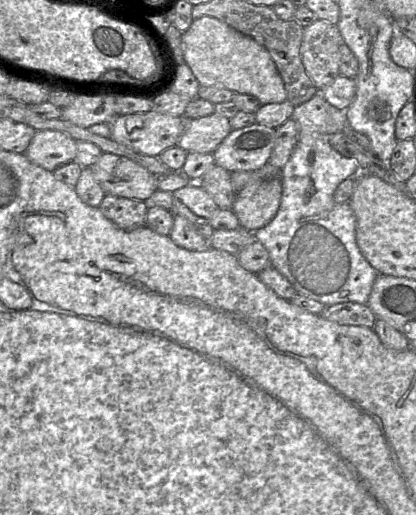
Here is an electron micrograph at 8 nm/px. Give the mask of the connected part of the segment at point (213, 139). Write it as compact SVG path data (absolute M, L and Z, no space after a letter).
M216 112L196 119L186 119L186 128L177 146L187 152L213 153L231 131L230 119Z

